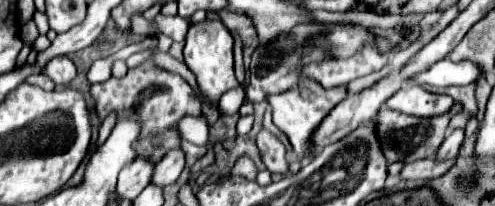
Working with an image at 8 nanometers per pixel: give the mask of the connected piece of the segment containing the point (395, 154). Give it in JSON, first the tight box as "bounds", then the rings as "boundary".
{"bounds":[374,103,460,163],"boundary":[[[456,103],[448,115],[430,117],[428,121],[424,121],[424,119],[412,119],[410,115],[404,115],[404,113],[398,113],[398,111],[380,109],[376,119],[374,119],[374,123],[376,123],[376,137],[380,139],[380,147],[382,147],[382,153],[384,153],[386,161],[388,163],[394,163],[394,161],[412,163],[412,161],[428,159],[428,157],[436,155],[438,147],[442,145],[442,141],[446,137],[448,121],[458,111],[460,111],[460,105]]]}

